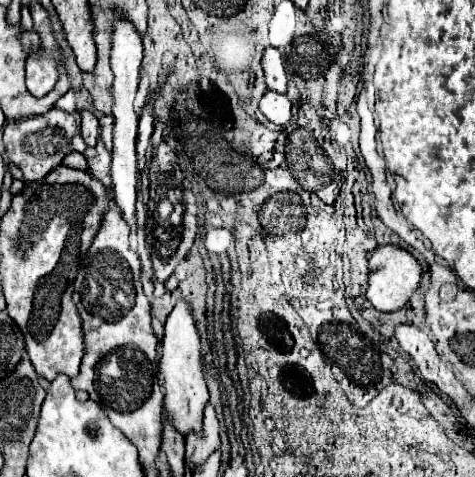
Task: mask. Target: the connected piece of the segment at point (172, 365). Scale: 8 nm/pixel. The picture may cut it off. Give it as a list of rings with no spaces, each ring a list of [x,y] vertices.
[[[180,300],[170,312],[164,326],[164,354],[160,360],[160,372],[164,376],[164,412],[178,432],[202,434],[202,410],[208,402],[206,378],[202,372],[202,340],[196,328],[192,308],[186,300]]]

